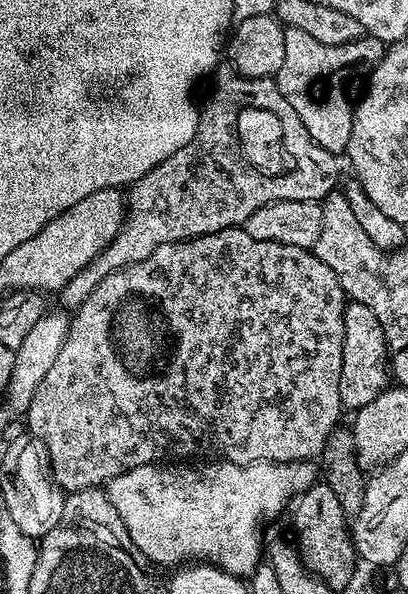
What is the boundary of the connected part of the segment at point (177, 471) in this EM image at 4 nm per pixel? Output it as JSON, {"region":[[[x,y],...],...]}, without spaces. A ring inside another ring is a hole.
{"region":[[[175,461],[170,465],[150,463],[106,484],[105,490],[113,509],[123,522],[123,531],[144,560],[155,563],[183,565],[188,561],[210,563],[230,575],[250,577],[265,555],[265,538],[259,526],[266,519],[279,515],[283,506],[308,491],[317,482],[314,462],[298,463],[228,463],[226,461],[203,461],[200,467],[187,467],[186,462]]]}

